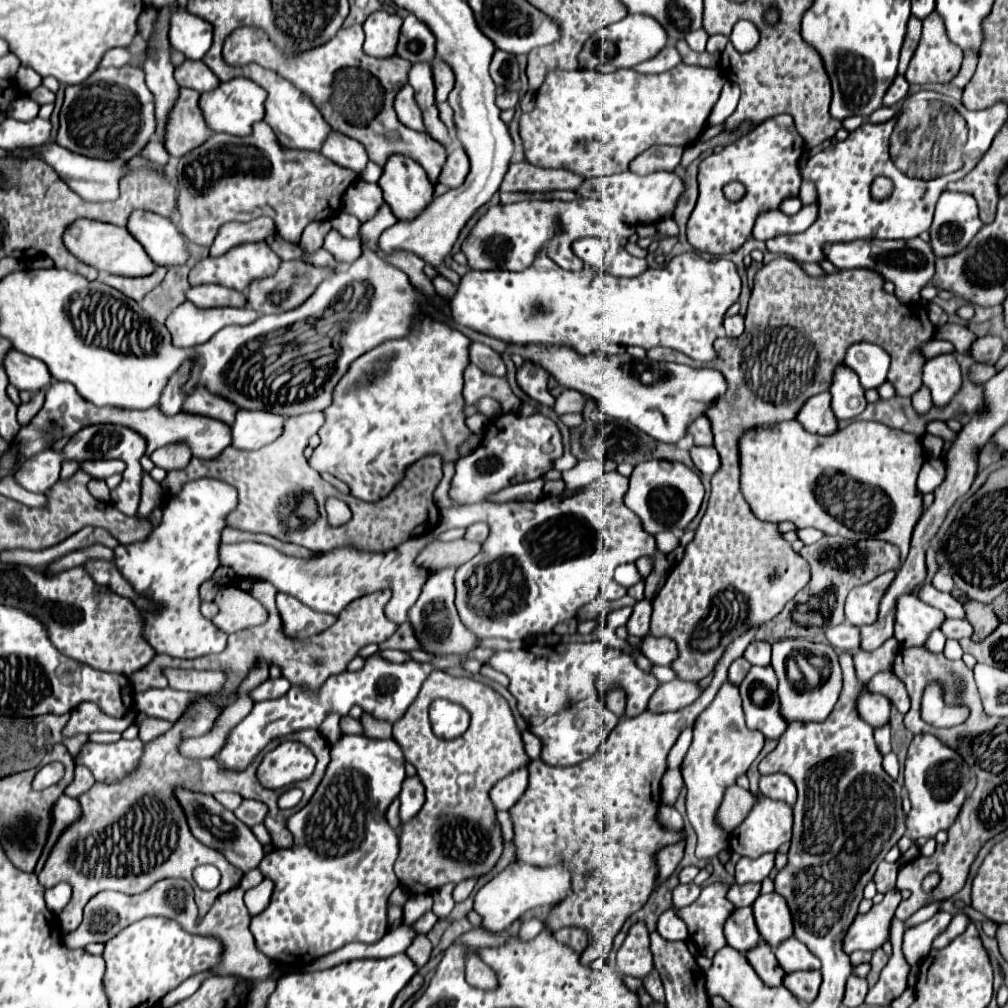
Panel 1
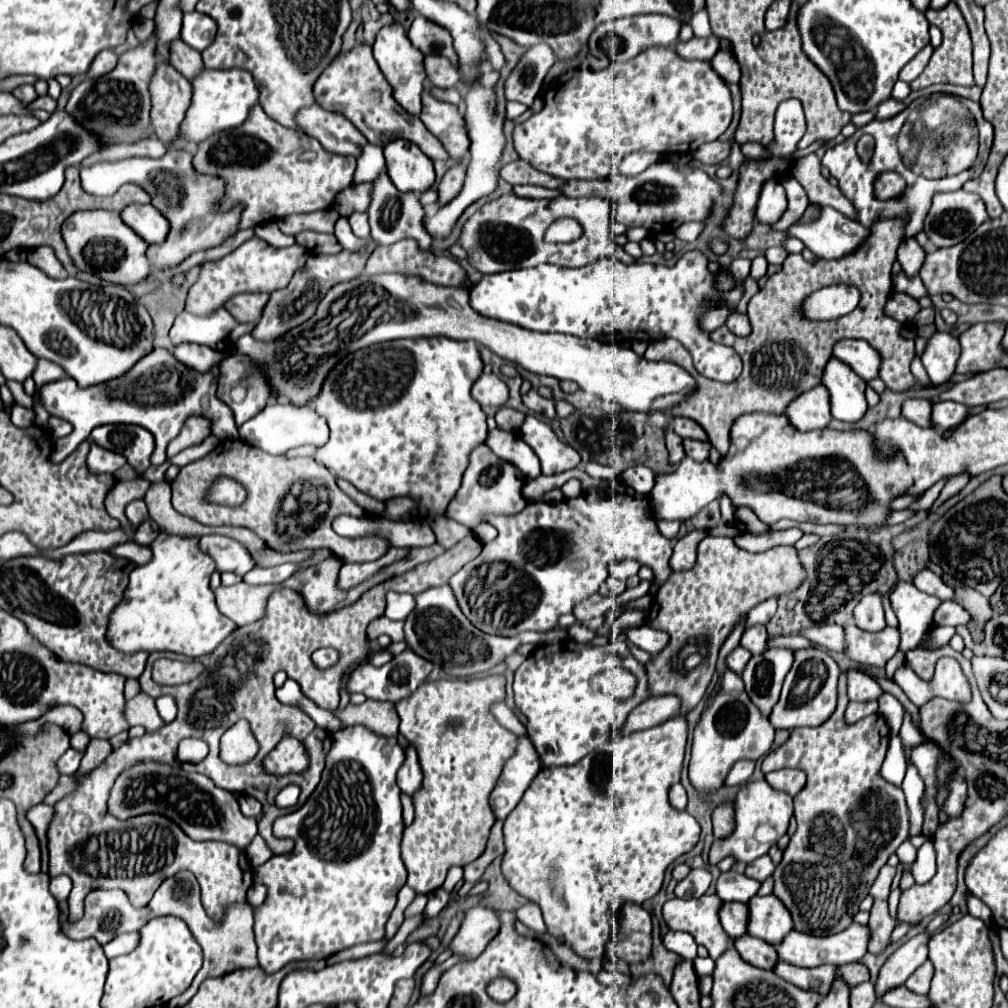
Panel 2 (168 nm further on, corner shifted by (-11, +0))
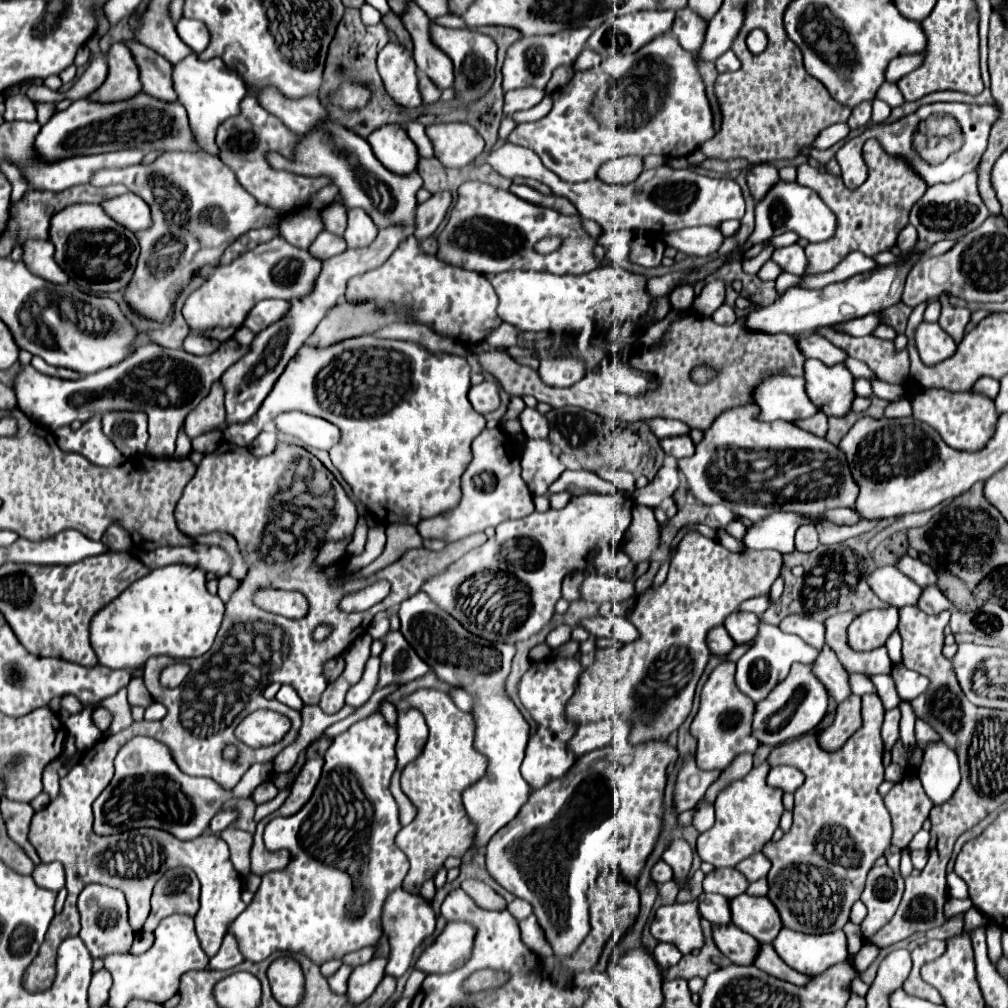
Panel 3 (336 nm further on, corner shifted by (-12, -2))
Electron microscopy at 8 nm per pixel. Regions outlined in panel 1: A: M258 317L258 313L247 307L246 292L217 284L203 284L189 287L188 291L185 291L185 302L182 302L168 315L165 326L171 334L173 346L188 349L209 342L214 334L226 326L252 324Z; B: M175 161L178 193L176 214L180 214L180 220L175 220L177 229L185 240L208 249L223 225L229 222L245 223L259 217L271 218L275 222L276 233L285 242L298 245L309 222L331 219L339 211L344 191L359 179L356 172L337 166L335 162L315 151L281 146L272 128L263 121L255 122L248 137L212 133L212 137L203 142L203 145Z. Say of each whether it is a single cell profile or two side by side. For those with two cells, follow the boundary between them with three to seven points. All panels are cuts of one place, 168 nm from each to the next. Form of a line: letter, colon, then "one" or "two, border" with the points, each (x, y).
A: two, border (185, 299), (192, 301), (199, 307), (246, 307)
B: one

